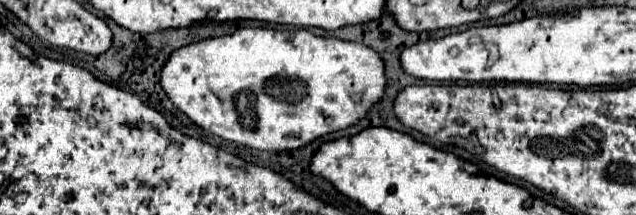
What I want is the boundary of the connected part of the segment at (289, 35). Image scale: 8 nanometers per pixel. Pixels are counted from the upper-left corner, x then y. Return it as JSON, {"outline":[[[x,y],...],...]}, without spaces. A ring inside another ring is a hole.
{"outline":[[[242,27],[242,29],[234,31],[232,35],[212,37],[212,39],[204,39],[204,41],[190,43],[190,45],[184,45],[184,47],[176,49],[162,67],[160,85],[162,85],[164,93],[170,97],[170,101],[174,103],[174,107],[178,111],[182,111],[184,115],[188,115],[204,131],[208,131],[212,135],[218,135],[226,141],[234,141],[238,145],[258,149],[258,151],[288,151],[288,149],[304,147],[310,141],[314,141],[314,139],[318,139],[326,133],[346,129],[352,123],[356,123],[358,119],[362,119],[366,115],[366,111],[374,103],[378,103],[378,99],[382,99],[382,95],[384,95],[384,69],[382,69],[382,59],[378,57],[378,53],[374,53],[374,49],[370,49],[362,43],[342,41],[342,39],[336,39],[336,37],[318,37],[318,35],[314,35],[306,29],[280,31],[280,29],[268,29],[268,27]]]}

